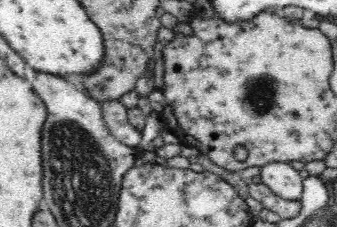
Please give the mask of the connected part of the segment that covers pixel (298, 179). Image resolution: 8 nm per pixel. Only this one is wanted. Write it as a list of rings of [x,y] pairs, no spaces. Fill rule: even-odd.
[[[269,163],[261,167],[261,181],[284,200],[300,200],[303,194],[303,179],[288,163]]]

